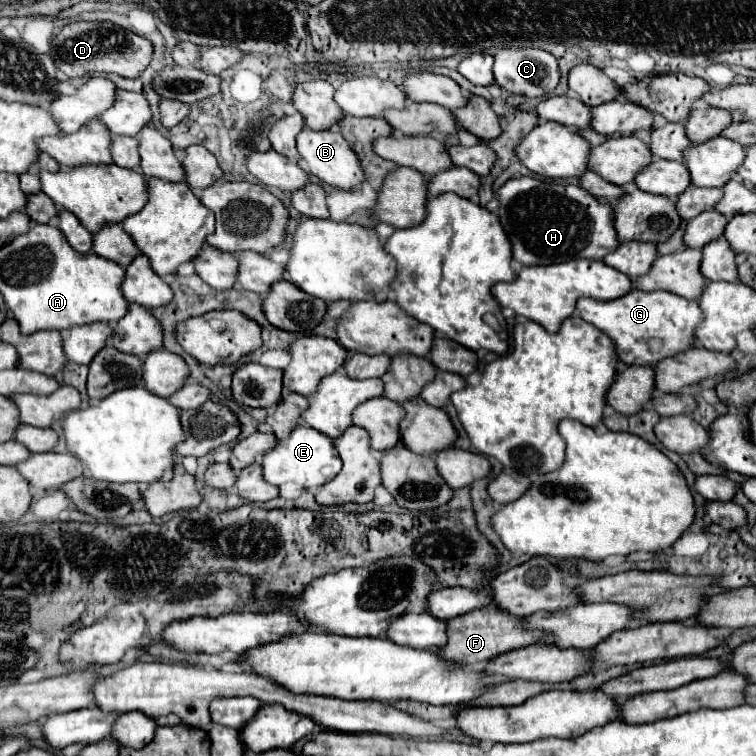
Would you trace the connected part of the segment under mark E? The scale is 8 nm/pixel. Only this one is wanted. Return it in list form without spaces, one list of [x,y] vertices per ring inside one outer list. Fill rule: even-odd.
[[[301,423],[293,427],[291,435],[285,441],[279,441],[271,451],[263,455],[261,467],[263,467],[263,479],[271,485],[279,487],[283,483],[299,483],[301,487],[311,489],[331,481],[341,471],[341,459],[333,445],[333,439],[323,437],[323,433]]]

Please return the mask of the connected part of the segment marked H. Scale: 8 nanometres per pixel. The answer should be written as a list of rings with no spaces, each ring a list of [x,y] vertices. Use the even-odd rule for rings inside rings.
[[[517,177],[497,191],[497,199],[497,217],[511,241],[513,259],[523,265],[551,265],[577,257],[601,261],[619,245],[615,227],[611,225],[611,205],[591,197],[577,185]]]

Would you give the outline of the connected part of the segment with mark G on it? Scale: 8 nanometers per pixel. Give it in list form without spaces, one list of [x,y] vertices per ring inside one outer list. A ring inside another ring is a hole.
[[[629,291],[627,295],[613,299],[613,301],[597,301],[597,299],[587,299],[581,297],[577,301],[577,313],[581,319],[589,321],[591,325],[595,325],[599,331],[607,333],[615,345],[615,353],[617,357],[627,363],[627,365],[655,365],[659,359],[663,357],[671,357],[675,353],[681,353],[689,347],[695,345],[695,325],[699,325],[699,321],[703,319],[703,313],[699,309],[699,305],[695,301],[683,299],[683,297],[675,297],[675,293],[667,293],[667,291],[651,291],[651,293],[643,293],[643,291]],[[651,341],[659,341],[661,347],[657,351],[651,349]]]

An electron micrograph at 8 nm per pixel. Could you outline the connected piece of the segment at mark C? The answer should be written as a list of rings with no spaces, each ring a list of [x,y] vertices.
[[[501,49],[495,53],[495,65],[493,65],[495,83],[511,93],[525,95],[525,97],[543,97],[551,93],[551,81],[553,89],[559,83],[559,67],[557,59],[541,49]]]

